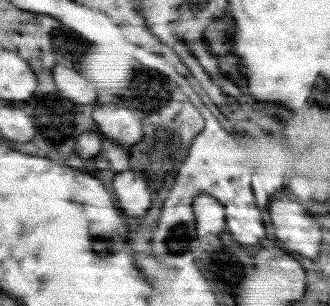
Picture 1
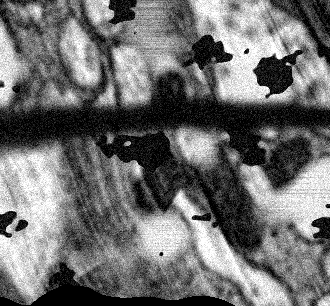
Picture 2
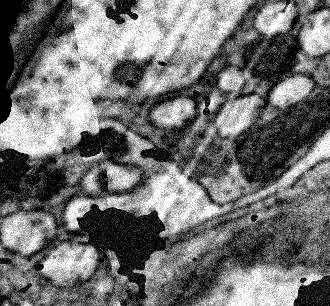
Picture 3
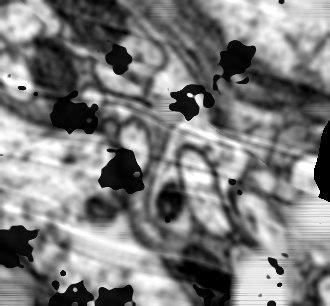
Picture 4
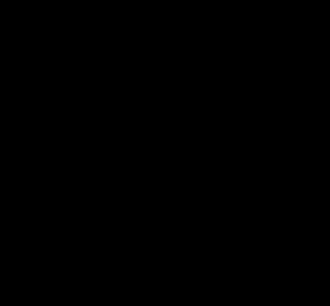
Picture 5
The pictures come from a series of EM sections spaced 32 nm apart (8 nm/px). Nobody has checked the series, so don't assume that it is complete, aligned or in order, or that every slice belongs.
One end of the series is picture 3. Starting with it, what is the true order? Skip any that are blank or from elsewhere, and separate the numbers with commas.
3, 1, 2, 4

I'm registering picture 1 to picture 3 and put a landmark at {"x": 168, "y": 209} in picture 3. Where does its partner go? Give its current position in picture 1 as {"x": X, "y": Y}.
{"x": 224, "y": 164}

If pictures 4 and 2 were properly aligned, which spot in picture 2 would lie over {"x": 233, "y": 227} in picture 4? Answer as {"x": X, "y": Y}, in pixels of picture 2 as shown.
{"x": 108, "y": 50}

